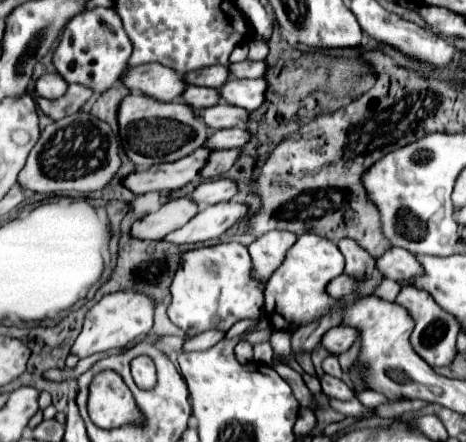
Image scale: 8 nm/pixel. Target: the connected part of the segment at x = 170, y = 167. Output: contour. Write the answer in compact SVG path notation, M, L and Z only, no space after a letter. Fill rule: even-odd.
M200 147L198 151L194 151L194 155L190 153L186 159L174 163L160 163L156 167L150 167L148 171L132 173L126 177L124 185L136 195L164 189L182 189L198 177L198 171L206 165L210 153L210 147Z

